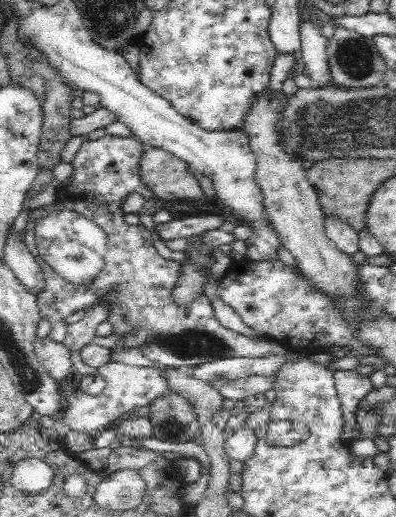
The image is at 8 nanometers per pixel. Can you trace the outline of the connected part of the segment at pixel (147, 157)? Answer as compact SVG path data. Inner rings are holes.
M162 149L143 151L139 175L142 184L159 200L198 200L205 197L199 181L189 175L183 161Z

